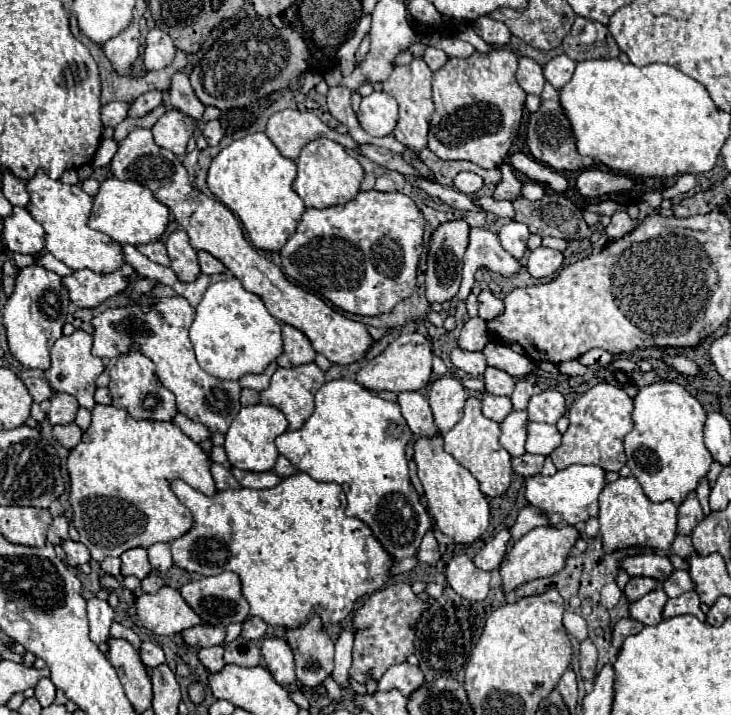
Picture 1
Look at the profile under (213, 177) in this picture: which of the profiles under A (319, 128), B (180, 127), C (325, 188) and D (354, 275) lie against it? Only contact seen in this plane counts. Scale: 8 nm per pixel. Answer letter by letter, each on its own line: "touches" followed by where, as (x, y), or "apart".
A: touches (277, 147)
B: apart
C: touches (294, 189)
D: touches (294, 230)

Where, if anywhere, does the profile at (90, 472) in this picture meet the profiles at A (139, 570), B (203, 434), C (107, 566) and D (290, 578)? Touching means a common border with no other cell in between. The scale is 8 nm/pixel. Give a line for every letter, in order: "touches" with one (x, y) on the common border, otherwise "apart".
A: touches (133, 547)
B: touches (184, 433)
C: touches (109, 556)
D: touches (184, 504)

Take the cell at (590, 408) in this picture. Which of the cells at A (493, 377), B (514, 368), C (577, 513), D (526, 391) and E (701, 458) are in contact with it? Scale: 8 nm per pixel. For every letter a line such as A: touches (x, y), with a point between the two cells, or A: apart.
A: apart
B: apart
C: touches (585, 464)
D: apart
E: touches (629, 431)

